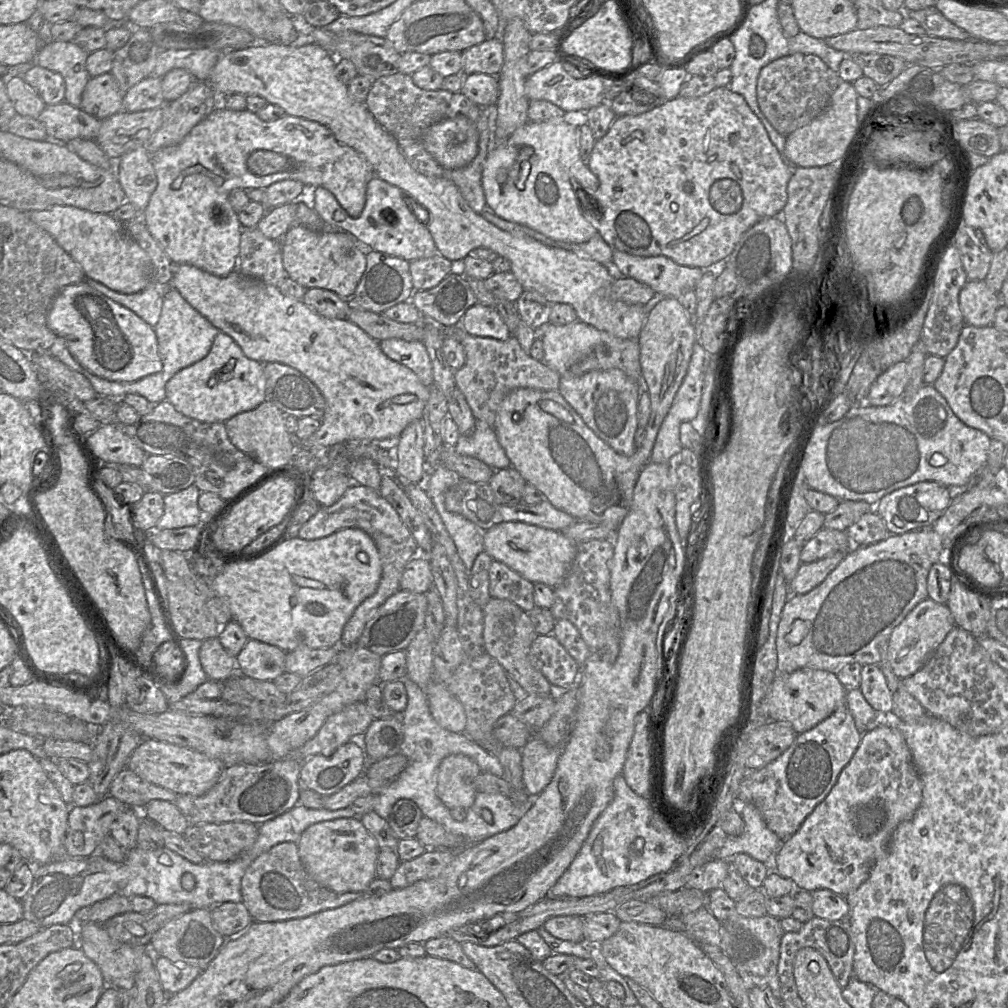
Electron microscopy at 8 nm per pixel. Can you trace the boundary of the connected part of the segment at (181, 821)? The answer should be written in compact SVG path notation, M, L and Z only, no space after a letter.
M152 800L140 811L146 819L151 820L170 832L183 835L190 826L190 823L174 802Z

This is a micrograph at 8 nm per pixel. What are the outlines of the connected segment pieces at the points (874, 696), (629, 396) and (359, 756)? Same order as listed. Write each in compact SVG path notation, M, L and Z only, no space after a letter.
M866 664L861 670L861 690L866 701L880 715L891 715L893 708L892 692L885 675L877 664Z
M612 368L590 371L578 377L560 376L558 391L584 423L612 449L625 456L635 453L637 405L642 384L631 379L622 370Z
M349 741L329 756L317 754L305 760L299 778L302 788L328 797L361 776L367 765L363 749Z

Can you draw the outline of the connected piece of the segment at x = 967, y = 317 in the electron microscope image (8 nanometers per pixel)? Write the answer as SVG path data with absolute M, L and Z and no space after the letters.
M968 280L959 295L960 309L965 323L976 327L993 325L1000 303L999 293L992 290L985 280Z

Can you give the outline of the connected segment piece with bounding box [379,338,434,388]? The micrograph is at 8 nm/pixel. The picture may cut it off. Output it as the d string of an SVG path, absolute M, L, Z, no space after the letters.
M390 338L379 342L382 352L390 359L411 369L424 386L433 382L432 365L422 341Z

